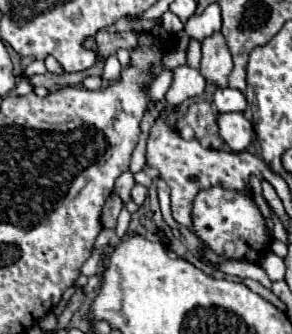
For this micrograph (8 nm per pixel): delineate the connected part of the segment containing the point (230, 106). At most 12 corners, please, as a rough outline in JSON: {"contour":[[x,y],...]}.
{"contour":[[232,88],[216,90],[214,104],[222,114],[244,112],[244,94]]}

